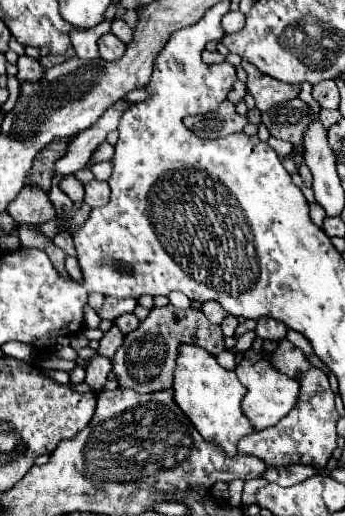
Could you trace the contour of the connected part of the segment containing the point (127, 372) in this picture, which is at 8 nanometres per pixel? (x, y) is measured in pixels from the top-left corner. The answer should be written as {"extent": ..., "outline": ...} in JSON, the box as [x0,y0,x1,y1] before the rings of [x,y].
{"extent":[114,305,224,393],"outline":[[[174,305],[154,307],[140,327],[124,337],[122,347],[114,355],[114,373],[122,387],[130,387],[138,393],[154,393],[170,389],[174,383],[174,367],[180,345],[198,345],[212,355],[224,351],[224,335],[220,325],[214,325],[202,315],[200,309],[176,309]]]}

